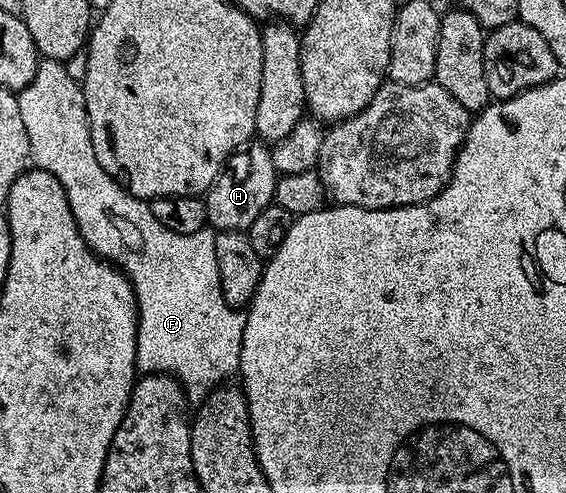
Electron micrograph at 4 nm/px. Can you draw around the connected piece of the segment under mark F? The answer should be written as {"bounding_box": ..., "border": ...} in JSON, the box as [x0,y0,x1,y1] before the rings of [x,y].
{"bounding_box":[19,61,244,400],"border":[[[41,61],[40,66],[36,70],[34,80],[30,80],[30,84],[25,90],[19,91],[20,111],[22,112],[22,124],[26,124],[26,136],[28,137],[28,152],[31,161],[34,163],[35,169],[50,172],[50,176],[54,176],[54,180],[58,180],[58,184],[62,184],[62,188],[66,192],[66,200],[70,204],[70,212],[74,212],[74,220],[78,224],[80,234],[86,240],[86,244],[94,254],[99,254],[105,262],[113,263],[117,270],[128,279],[132,285],[132,291],[136,293],[136,368],[137,371],[144,374],[167,374],[176,379],[180,383],[185,395],[189,399],[202,400],[210,390],[216,389],[217,386],[227,383],[228,378],[237,373],[240,369],[240,345],[242,344],[242,332],[244,331],[244,314],[239,309],[230,304],[226,304],[226,300],[222,296],[222,288],[220,287],[220,277],[218,276],[218,260],[214,252],[214,244],[216,243],[216,234],[211,229],[205,228],[198,232],[190,232],[183,234],[182,232],[170,232],[170,228],[166,228],[166,224],[158,224],[158,220],[154,217],[151,205],[143,198],[135,198],[135,196],[125,190],[120,183],[116,182],[108,173],[106,168],[102,168],[102,164],[98,164],[98,156],[94,156],[94,144],[90,140],[90,128],[88,127],[88,117],[86,116],[86,104],[84,103],[84,92],[79,81],[72,79],[72,74],[68,71],[69,67],[62,62]]]}

